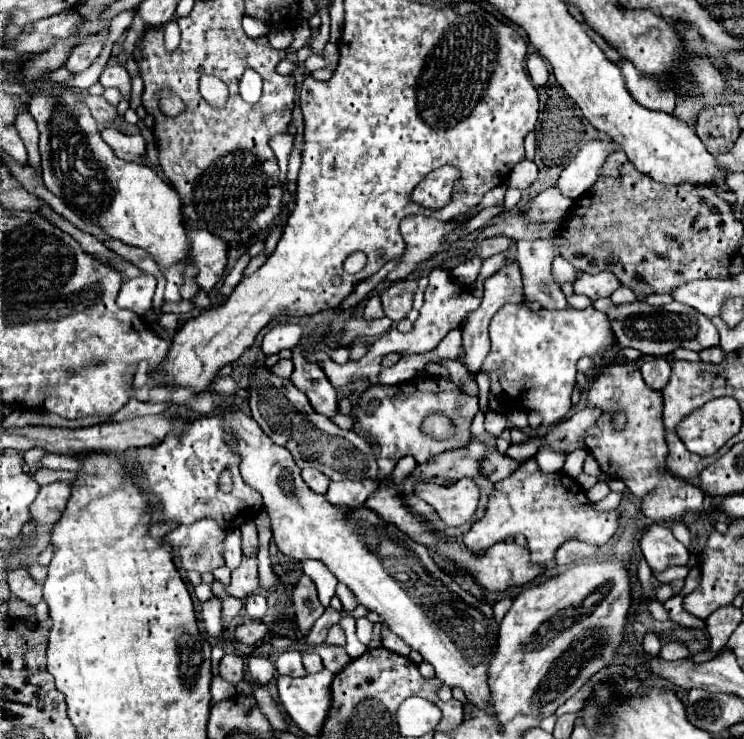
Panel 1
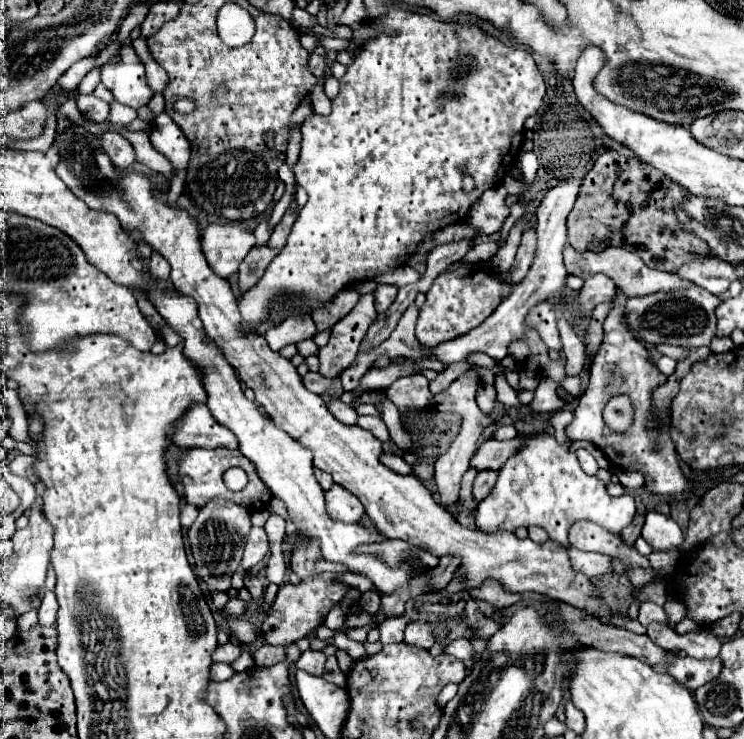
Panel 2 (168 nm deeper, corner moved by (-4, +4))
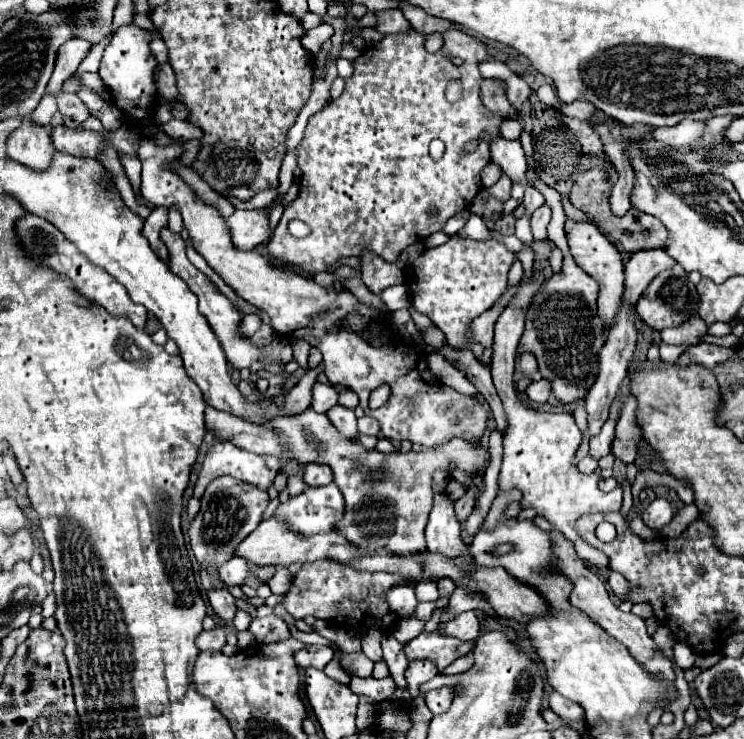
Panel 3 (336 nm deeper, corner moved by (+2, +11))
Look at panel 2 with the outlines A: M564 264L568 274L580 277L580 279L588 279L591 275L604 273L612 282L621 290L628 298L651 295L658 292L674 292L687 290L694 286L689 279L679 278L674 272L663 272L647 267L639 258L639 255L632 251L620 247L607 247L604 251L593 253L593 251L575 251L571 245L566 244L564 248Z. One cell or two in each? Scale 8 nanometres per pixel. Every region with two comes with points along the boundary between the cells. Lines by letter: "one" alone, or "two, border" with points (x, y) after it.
A: one

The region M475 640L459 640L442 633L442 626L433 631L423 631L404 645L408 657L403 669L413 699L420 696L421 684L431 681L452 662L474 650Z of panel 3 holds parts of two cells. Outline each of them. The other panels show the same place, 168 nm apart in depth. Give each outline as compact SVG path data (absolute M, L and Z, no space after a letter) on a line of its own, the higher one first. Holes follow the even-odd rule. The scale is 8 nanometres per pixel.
M442 626L433 631L423 631L404 645L408 661L426 659L441 673L452 662L474 650L475 640L459 640L442 633Z
M426 659L408 661L405 666L406 669L403 669L403 673L408 683L407 691L413 699L420 696L419 686L421 684L431 681L431 678L440 674L437 666Z

